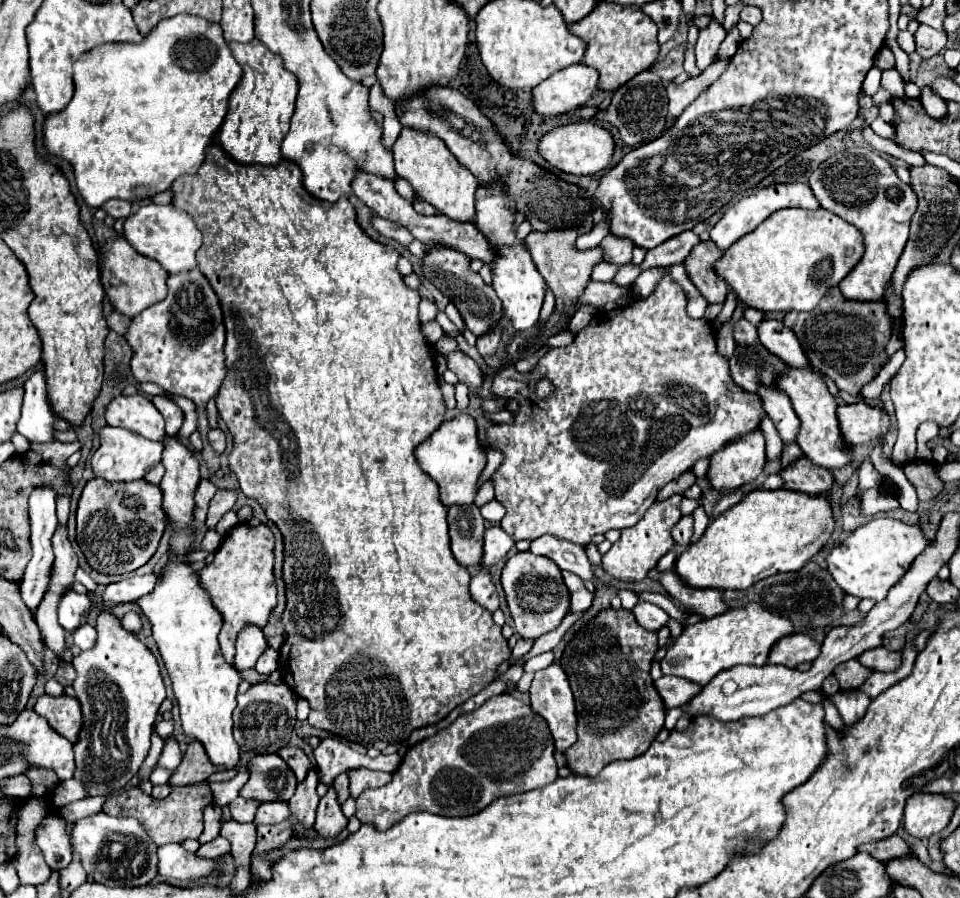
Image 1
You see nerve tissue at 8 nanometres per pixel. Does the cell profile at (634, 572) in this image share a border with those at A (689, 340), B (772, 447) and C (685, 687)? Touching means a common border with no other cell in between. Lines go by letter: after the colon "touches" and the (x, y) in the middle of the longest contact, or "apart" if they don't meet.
A: touches (641, 516)
B: apart
C: apart

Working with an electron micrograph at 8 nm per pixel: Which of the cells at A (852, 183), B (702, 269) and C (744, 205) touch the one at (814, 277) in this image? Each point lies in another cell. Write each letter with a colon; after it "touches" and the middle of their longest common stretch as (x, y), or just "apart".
A: touches (857, 229)
B: touches (717, 272)
C: touches (768, 218)

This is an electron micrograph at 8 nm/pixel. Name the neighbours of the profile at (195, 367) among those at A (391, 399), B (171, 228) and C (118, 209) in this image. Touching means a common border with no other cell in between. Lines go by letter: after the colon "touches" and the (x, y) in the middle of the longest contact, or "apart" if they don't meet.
A: touches (222, 322)
B: touches (182, 271)
C: apart

